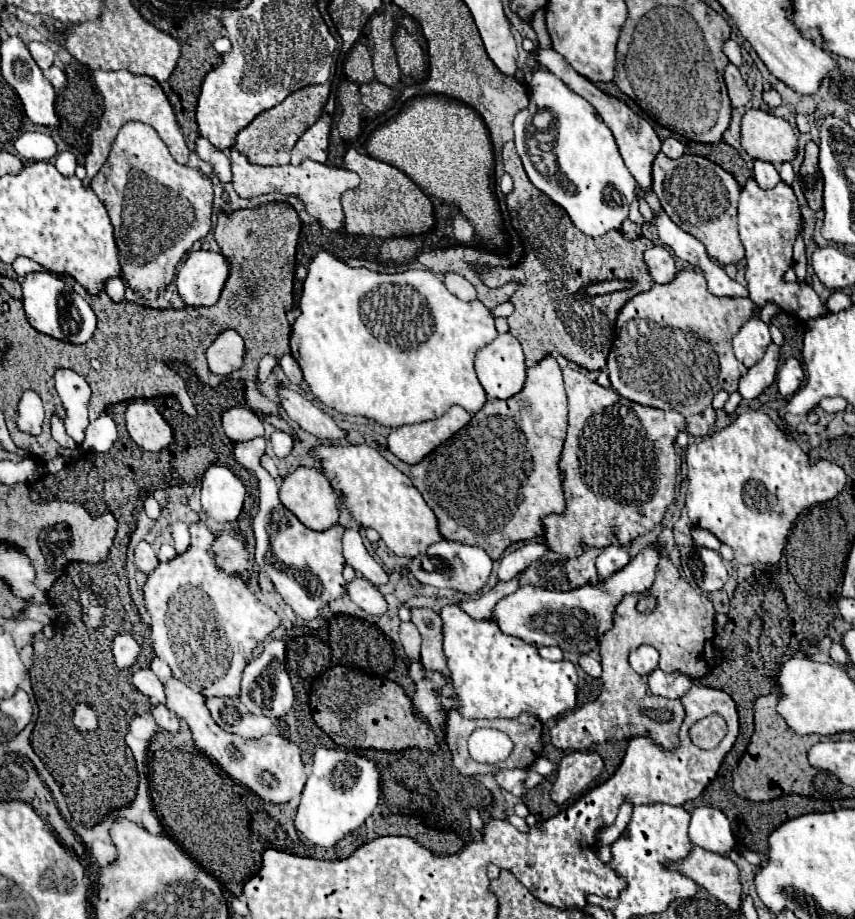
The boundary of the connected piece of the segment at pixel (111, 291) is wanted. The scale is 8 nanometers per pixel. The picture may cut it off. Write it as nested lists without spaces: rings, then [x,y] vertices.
[[[108,279],[106,293],[108,293],[108,297],[110,297],[114,303],[122,303],[122,301],[124,301],[124,291],[126,291],[126,285],[124,285],[122,279]]]

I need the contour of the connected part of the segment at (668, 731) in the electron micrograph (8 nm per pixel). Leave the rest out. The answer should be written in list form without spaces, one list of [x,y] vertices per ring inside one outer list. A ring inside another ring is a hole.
[[[666,553],[660,555],[658,567],[656,567],[656,579],[654,585],[644,593],[646,597],[654,597],[658,603],[654,611],[640,613],[636,609],[638,599],[642,599],[643,593],[630,595],[620,603],[614,615],[614,627],[604,633],[604,639],[600,639],[600,657],[602,657],[602,683],[604,689],[600,697],[594,703],[582,705],[567,716],[564,716],[552,727],[552,743],[563,751],[586,751],[592,744],[604,743],[604,741],[616,741],[622,737],[634,737],[648,731],[656,741],[672,749],[678,743],[678,729],[682,725],[684,709],[680,701],[674,701],[674,715],[672,713],[672,701],[660,699],[648,693],[642,685],[642,677],[630,669],[628,665],[628,653],[640,645],[656,645],[660,653],[660,669],[666,673],[682,673],[690,679],[700,679],[708,675],[714,667],[714,663],[720,657],[720,651],[714,645],[714,605],[708,599],[708,595],[698,593],[674,567],[674,563],[666,557]]]

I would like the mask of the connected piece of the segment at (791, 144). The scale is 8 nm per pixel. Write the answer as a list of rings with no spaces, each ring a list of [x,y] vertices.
[[[748,109],[742,117],[742,145],[750,157],[778,165],[794,159],[798,139],[786,119],[762,109]]]

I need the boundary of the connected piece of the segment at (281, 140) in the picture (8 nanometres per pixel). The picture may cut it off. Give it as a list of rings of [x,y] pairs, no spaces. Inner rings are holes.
[[[330,83],[310,85],[310,87],[304,87],[300,91],[294,91],[280,105],[276,105],[276,107],[272,107],[268,111],[262,111],[248,127],[244,127],[238,133],[236,143],[234,143],[232,149],[244,153],[248,157],[248,161],[254,163],[254,165],[290,163],[290,151],[292,151],[294,143],[322,115],[324,103],[328,99],[328,93],[330,93]]]

